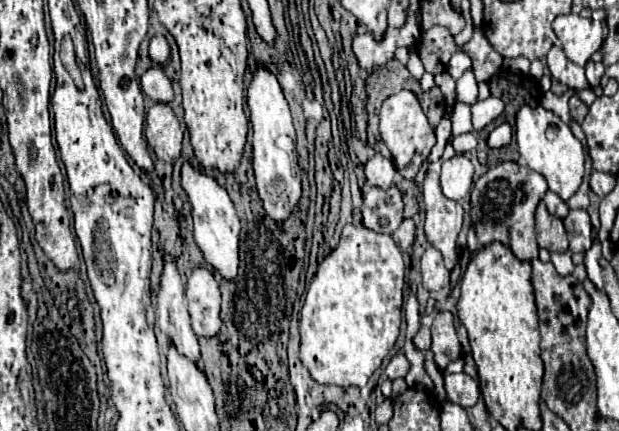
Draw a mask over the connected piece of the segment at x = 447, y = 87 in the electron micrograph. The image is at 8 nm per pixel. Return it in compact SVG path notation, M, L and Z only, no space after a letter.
M443 72L443 74L435 76L435 82L441 88L441 94L443 94L447 106L453 106L455 104L455 80L447 72Z

